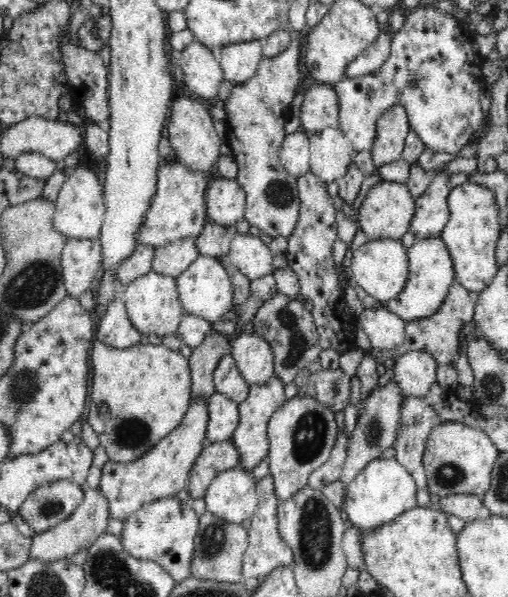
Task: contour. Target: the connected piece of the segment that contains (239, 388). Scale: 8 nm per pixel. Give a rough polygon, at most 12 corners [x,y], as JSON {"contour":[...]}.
{"contour":[[232,355],[219,360],[213,376],[216,392],[236,403],[247,398],[250,385]]}

